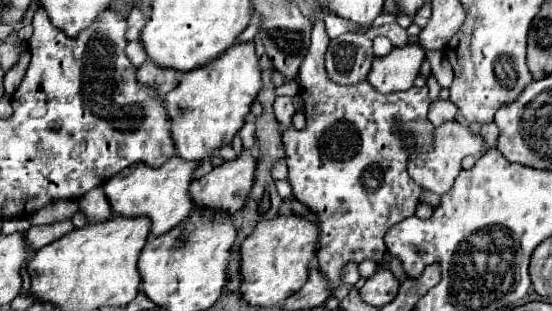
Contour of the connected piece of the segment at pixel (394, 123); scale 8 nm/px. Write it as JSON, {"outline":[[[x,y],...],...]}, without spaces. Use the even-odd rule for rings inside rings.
{"outline":[[[316,21],[312,27],[312,43],[298,69],[306,127],[302,131],[294,127],[284,129],[282,141],[286,147],[288,181],[294,189],[294,197],[300,203],[306,203],[318,215],[320,221],[320,245],[318,245],[320,271],[326,273],[330,285],[336,287],[340,281],[340,271],[348,261],[362,263],[364,259],[374,259],[380,263],[384,259],[386,229],[414,215],[422,189],[410,179],[408,161],[414,153],[428,153],[432,149],[434,125],[426,117],[430,105],[427,86],[421,88],[413,86],[404,93],[382,95],[368,81],[360,81],[356,85],[338,85],[330,81],[324,69],[324,51],[328,43],[330,39],[324,21]],[[406,135],[412,135],[414,139],[412,149],[406,149],[404,145]]]}

